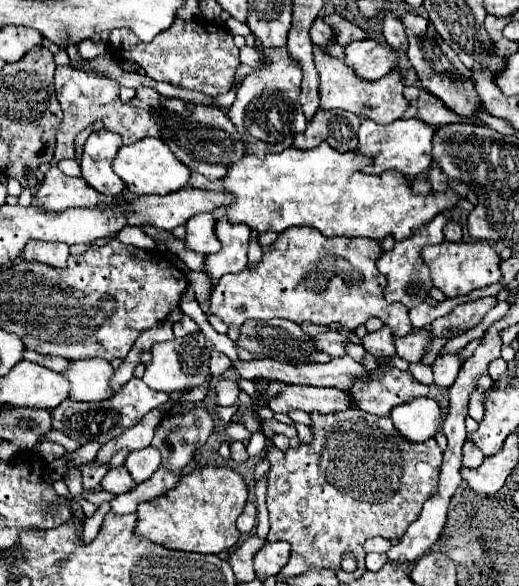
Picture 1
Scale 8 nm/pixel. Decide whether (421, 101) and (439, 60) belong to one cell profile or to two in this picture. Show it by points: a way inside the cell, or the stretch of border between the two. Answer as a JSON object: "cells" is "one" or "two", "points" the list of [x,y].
{"cells":"two","points":[[422,87],[436,98],[439,98],[448,110],[452,110],[452,112],[459,114],[459,116],[473,121]]}

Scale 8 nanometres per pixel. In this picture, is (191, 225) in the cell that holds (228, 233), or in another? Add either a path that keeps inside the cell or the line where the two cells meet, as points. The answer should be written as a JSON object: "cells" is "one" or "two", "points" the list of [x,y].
{"cells":"two","points":[[205,255],[216,253],[221,248],[221,244],[219,243],[218,238],[216,238],[216,233],[214,232],[214,224],[216,223],[217,216]]}

